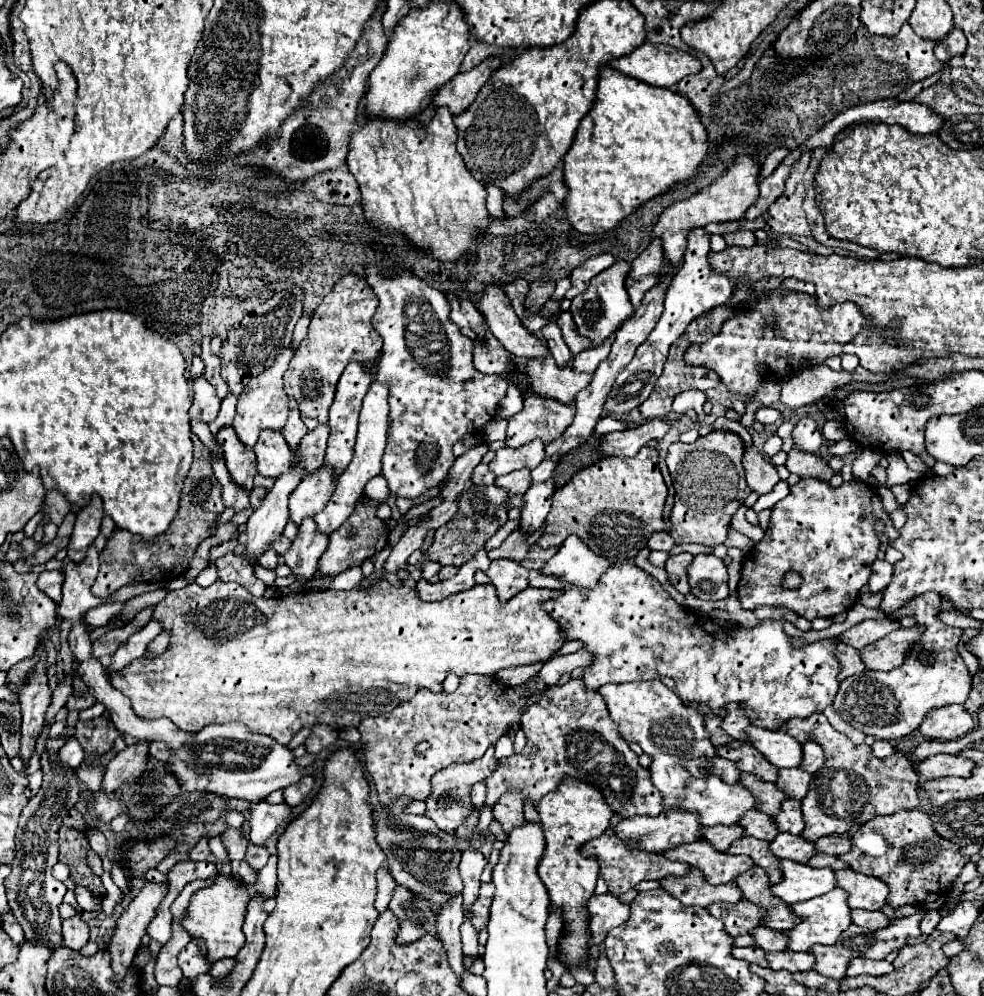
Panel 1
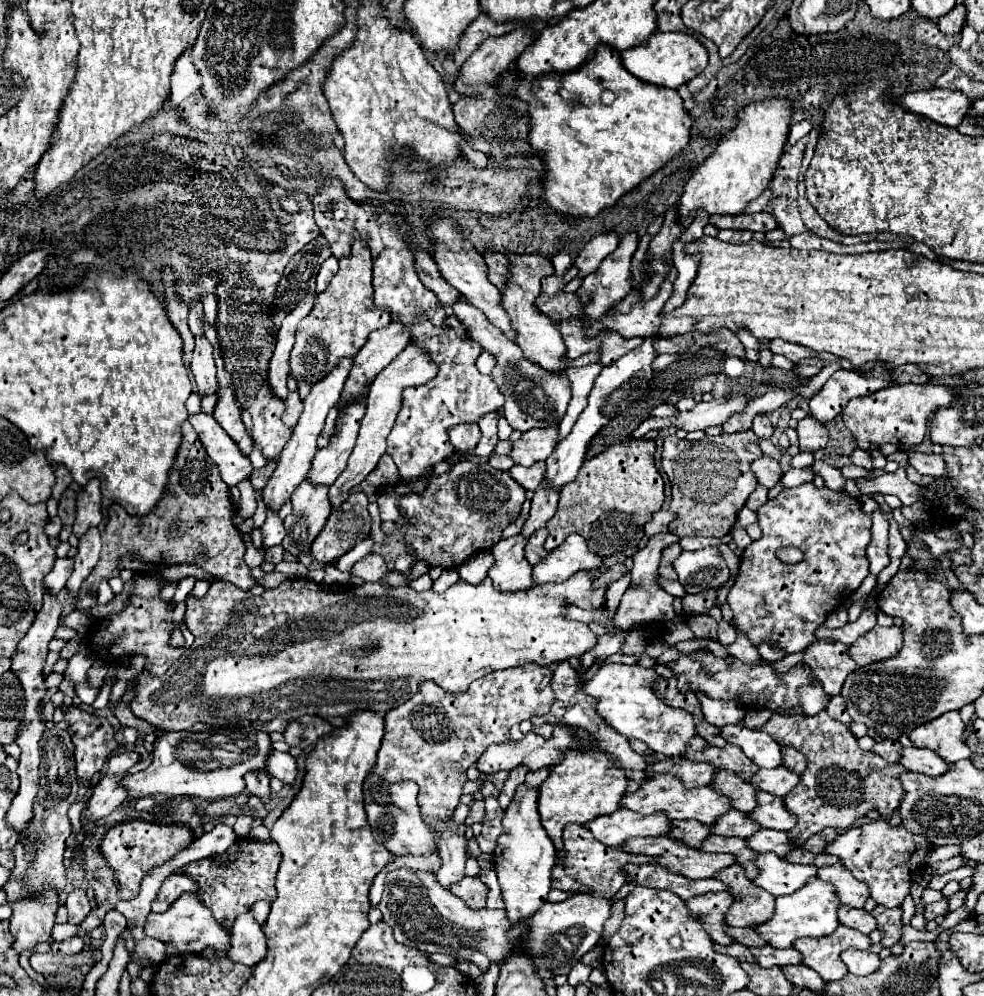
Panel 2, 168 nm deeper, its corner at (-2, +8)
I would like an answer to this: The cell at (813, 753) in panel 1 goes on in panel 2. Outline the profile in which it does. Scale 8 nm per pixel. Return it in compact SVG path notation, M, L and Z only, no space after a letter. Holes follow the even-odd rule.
M783 747L783 767L785 769L789 769L789 771L793 771L793 773L797 773L797 775L801 775L801 771L803 771L803 767L805 767L805 759L803 759L803 755L799 753L799 751L795 751L793 747Z

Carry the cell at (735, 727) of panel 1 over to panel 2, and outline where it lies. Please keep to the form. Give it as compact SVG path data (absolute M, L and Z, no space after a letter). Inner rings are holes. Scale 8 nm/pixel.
M697 693L697 699L701 703L701 711L703 711L705 719L715 727L741 723L745 717L745 709L733 701L709 699L705 693Z

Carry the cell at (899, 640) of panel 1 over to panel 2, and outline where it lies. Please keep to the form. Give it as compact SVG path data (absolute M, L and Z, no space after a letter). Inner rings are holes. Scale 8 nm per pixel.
M873 627L865 635L861 635L851 647L849 655L857 665L869 665L871 661L881 661L899 651L903 645L903 635L901 627Z

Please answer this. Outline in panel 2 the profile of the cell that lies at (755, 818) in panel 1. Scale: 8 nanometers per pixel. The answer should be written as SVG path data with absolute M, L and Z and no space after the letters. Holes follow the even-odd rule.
M729 809L725 815L721 815L715 825L711 827L713 835L723 835L723 837L741 837L747 839L761 827L757 823L751 823L745 813L739 813L735 809Z

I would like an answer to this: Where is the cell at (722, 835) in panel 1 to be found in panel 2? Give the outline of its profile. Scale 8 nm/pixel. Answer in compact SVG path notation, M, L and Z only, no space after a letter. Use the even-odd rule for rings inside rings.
M683 821L683 823L671 823L671 831L667 835L687 847L699 847L699 843L703 843L703 839L707 839L709 829L711 827L707 827L703 823Z

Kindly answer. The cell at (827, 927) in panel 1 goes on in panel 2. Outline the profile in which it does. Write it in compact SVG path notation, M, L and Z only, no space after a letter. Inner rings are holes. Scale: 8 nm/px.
M813 877L799 891L795 891L787 897L777 897L773 917L767 919L765 923L755 925L755 931L765 939L767 945L785 949L785 947L791 947L791 943L799 937L831 935L839 925L837 907L839 907L839 899L835 899L835 895L831 895L831 887L827 887L827 883L823 883L819 877Z

